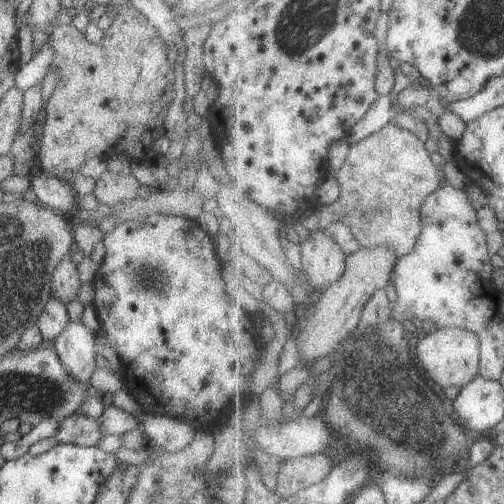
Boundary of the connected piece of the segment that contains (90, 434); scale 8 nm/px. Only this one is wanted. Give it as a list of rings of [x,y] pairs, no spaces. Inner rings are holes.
[[[76,414],[59,421],[59,428],[54,438],[58,443],[80,447],[97,447],[105,445],[108,441],[97,420]]]

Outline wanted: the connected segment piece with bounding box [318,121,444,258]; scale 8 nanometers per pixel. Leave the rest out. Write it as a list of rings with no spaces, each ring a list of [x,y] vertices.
[[[390,121],[382,131],[353,146],[347,164],[340,170],[338,178],[343,191],[340,201],[318,210],[322,229],[331,222],[342,222],[350,227],[363,249],[391,247],[397,251],[399,258],[414,253],[424,230],[424,215],[421,210],[429,196],[444,185],[444,176],[442,167],[434,164],[432,153],[413,131]]]

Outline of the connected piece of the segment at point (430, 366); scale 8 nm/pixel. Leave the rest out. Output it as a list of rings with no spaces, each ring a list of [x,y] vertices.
[[[439,327],[433,333],[421,336],[416,345],[419,362],[442,389],[450,386],[464,388],[480,375],[483,351],[481,339],[473,331],[459,327]]]

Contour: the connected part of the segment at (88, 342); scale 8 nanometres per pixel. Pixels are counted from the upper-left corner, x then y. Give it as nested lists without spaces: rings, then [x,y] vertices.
[[[69,320],[69,324],[66,324],[62,333],[51,344],[66,371],[88,386],[91,375],[97,368],[95,336],[81,320]]]

